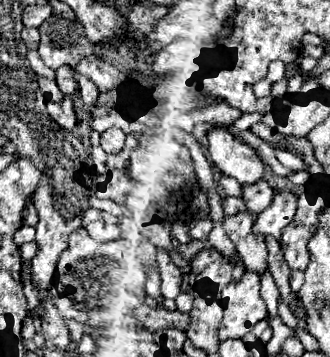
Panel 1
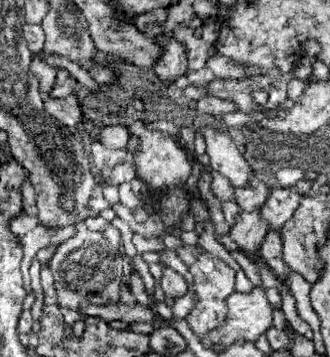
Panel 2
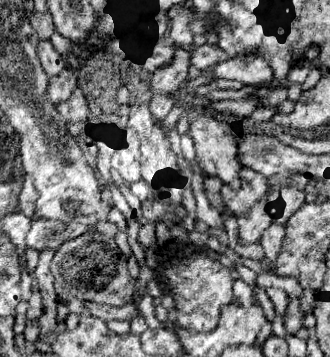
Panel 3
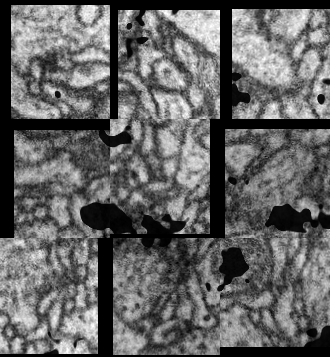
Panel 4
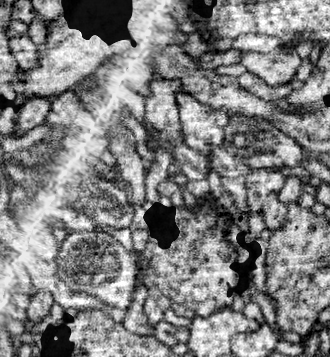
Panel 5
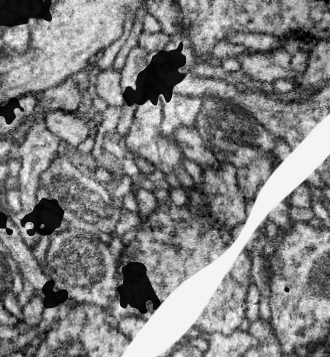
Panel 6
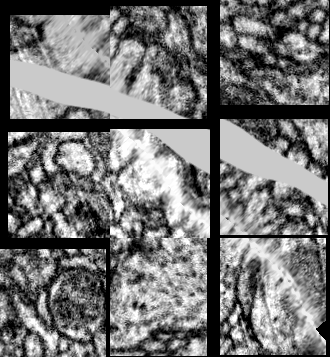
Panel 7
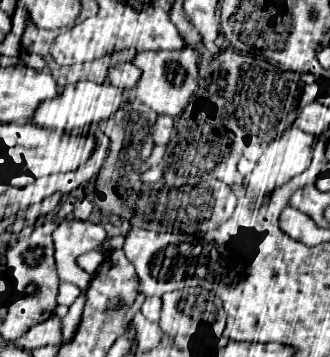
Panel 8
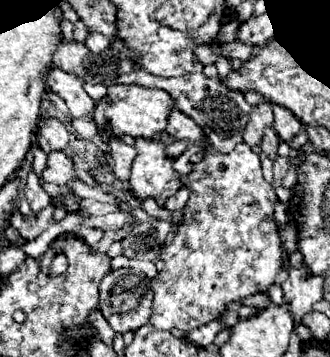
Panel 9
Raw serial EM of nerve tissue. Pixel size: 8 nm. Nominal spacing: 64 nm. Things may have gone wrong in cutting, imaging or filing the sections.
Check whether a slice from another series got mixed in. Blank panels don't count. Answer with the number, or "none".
8

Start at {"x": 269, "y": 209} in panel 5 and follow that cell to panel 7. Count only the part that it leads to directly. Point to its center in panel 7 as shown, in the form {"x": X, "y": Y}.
{"x": 260, "y": 200}

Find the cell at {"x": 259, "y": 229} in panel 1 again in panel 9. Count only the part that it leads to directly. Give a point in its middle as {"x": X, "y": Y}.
{"x": 287, "y": 125}

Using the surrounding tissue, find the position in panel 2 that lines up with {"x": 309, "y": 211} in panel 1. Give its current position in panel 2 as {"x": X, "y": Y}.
{"x": 307, "y": 213}

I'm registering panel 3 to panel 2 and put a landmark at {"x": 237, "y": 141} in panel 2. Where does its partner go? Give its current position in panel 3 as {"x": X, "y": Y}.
{"x": 239, "y": 143}

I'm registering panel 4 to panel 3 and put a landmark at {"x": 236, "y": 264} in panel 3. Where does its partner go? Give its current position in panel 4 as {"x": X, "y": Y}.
{"x": 80, "y": 256}

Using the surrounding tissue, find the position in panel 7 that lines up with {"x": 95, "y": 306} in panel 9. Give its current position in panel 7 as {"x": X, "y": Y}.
{"x": 45, "y": 299}

